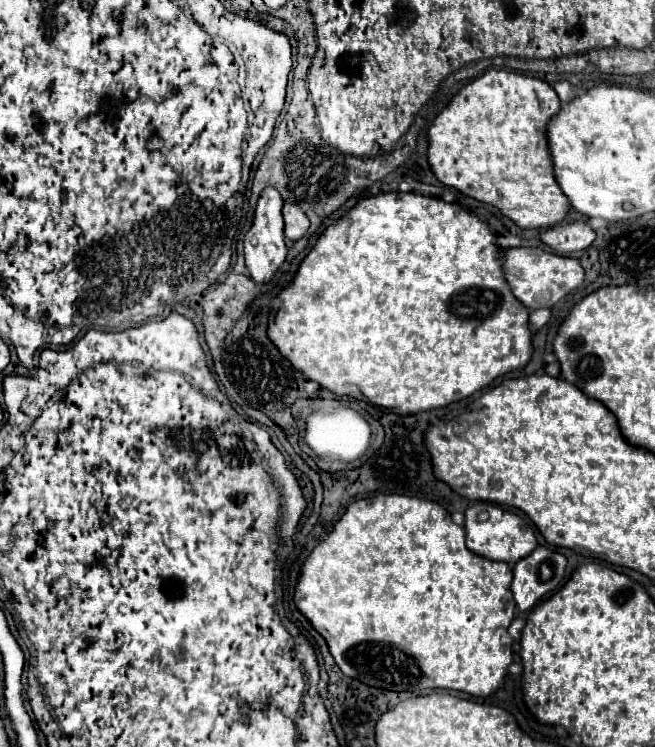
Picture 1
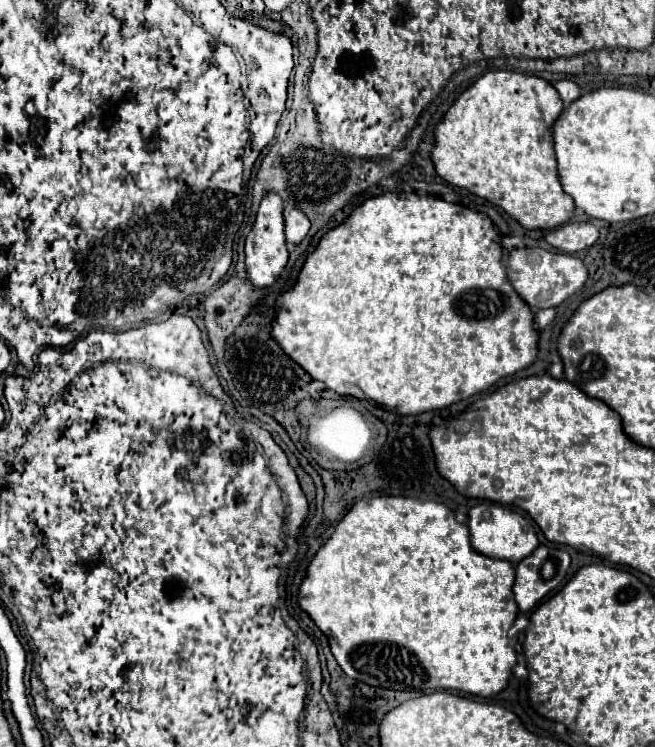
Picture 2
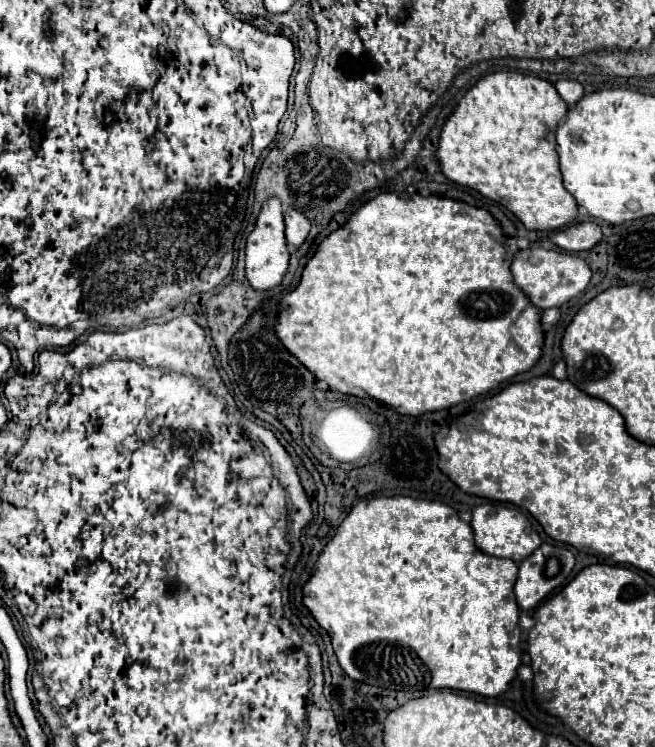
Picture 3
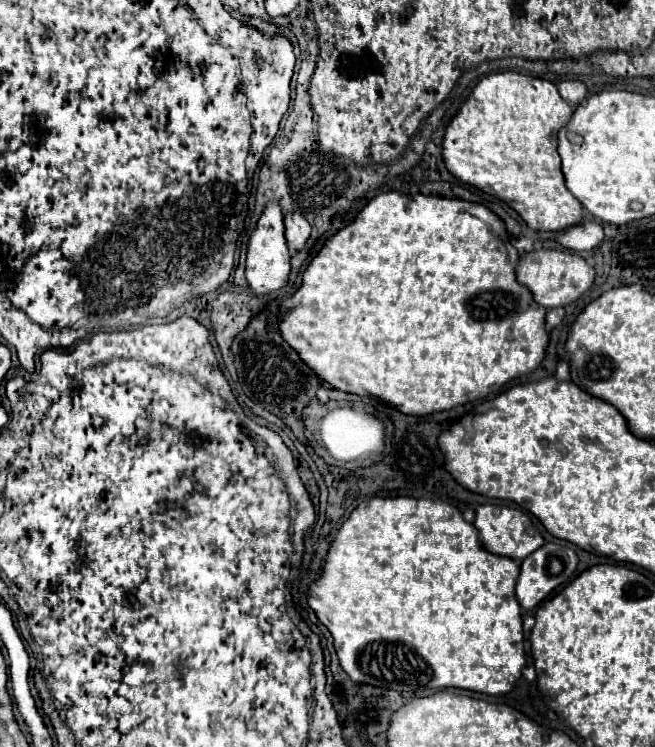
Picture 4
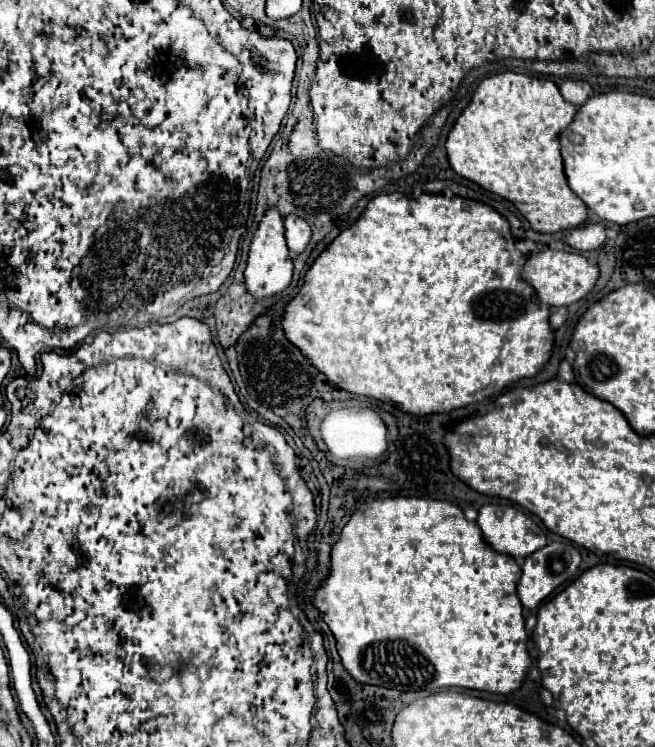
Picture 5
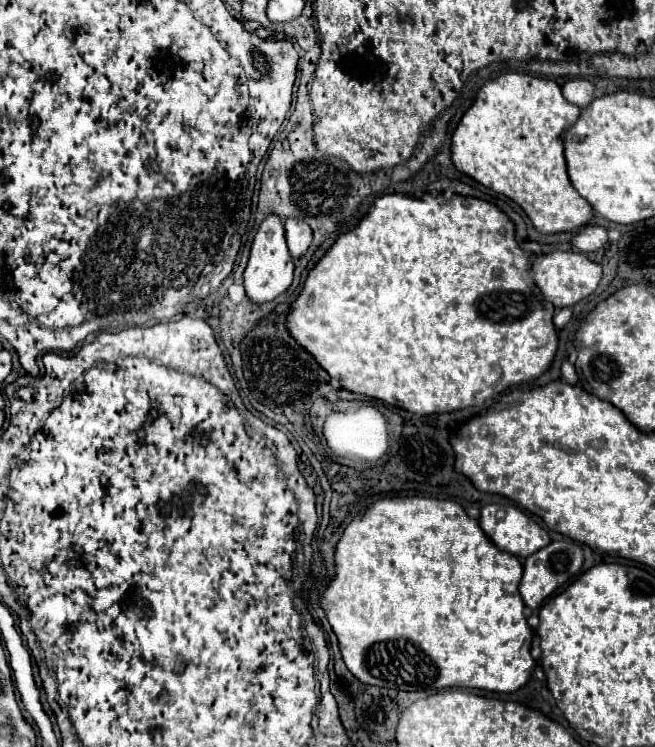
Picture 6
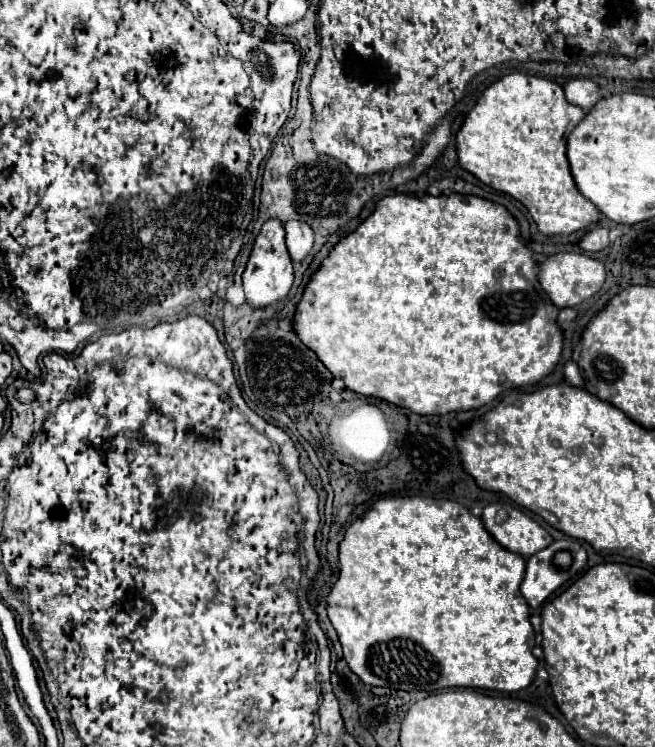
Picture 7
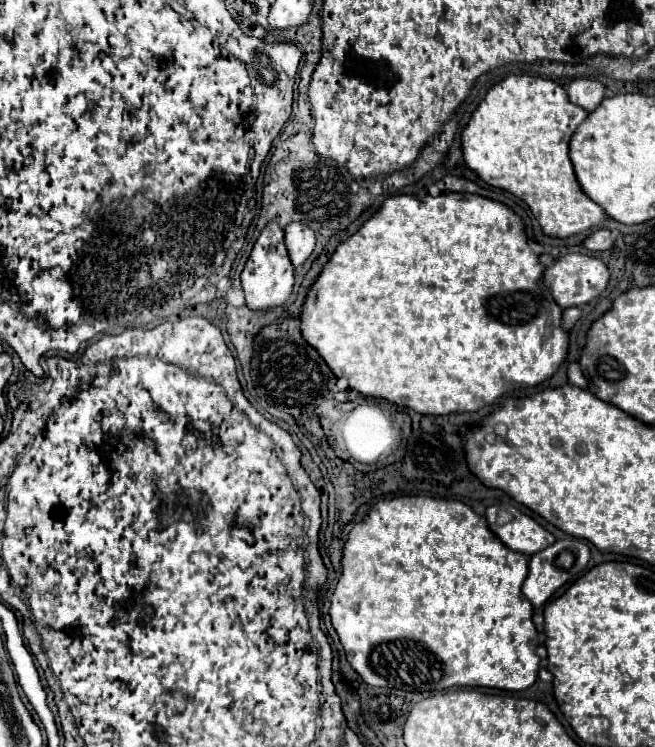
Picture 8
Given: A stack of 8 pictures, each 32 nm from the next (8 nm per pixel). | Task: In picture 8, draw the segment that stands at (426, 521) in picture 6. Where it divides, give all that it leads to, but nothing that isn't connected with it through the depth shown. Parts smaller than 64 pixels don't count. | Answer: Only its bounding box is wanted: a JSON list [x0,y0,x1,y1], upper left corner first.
[330,496,540,692]

